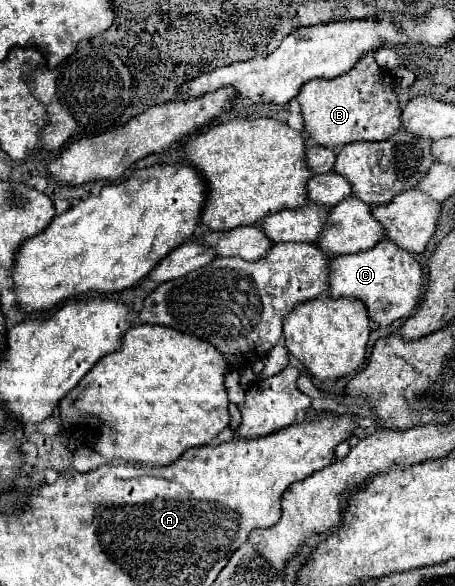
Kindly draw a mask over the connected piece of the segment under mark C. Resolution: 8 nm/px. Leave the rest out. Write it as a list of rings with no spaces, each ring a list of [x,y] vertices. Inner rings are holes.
[[[385,238],[359,254],[335,256],[329,264],[327,294],[333,298],[361,300],[369,312],[369,318],[377,326],[389,326],[391,322],[409,316],[417,306],[417,300],[423,294],[423,272],[413,254],[395,248],[395,244]]]

